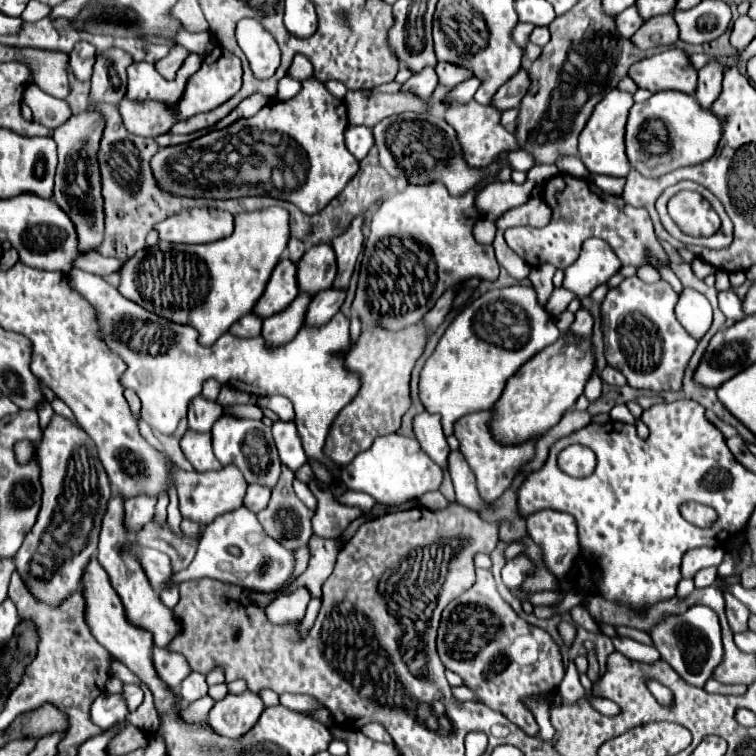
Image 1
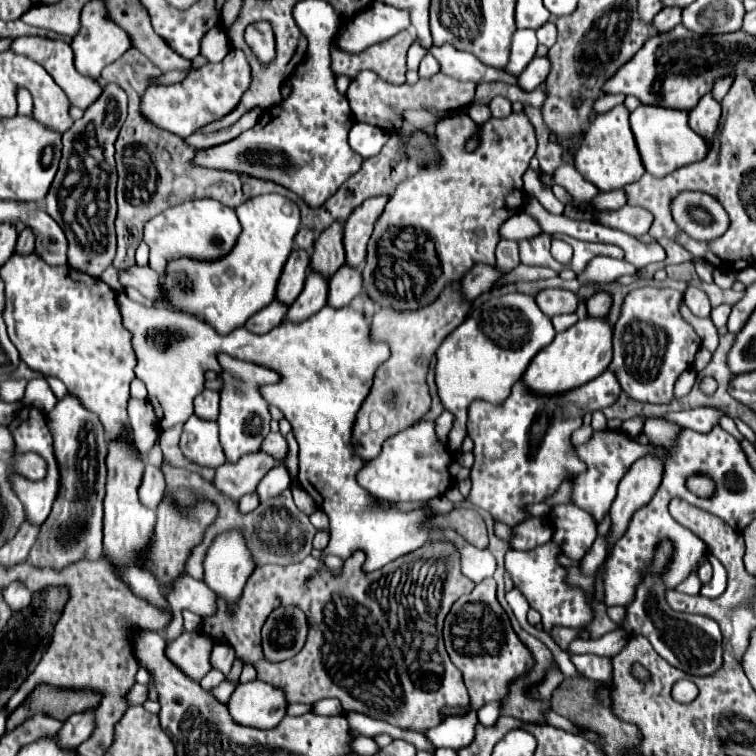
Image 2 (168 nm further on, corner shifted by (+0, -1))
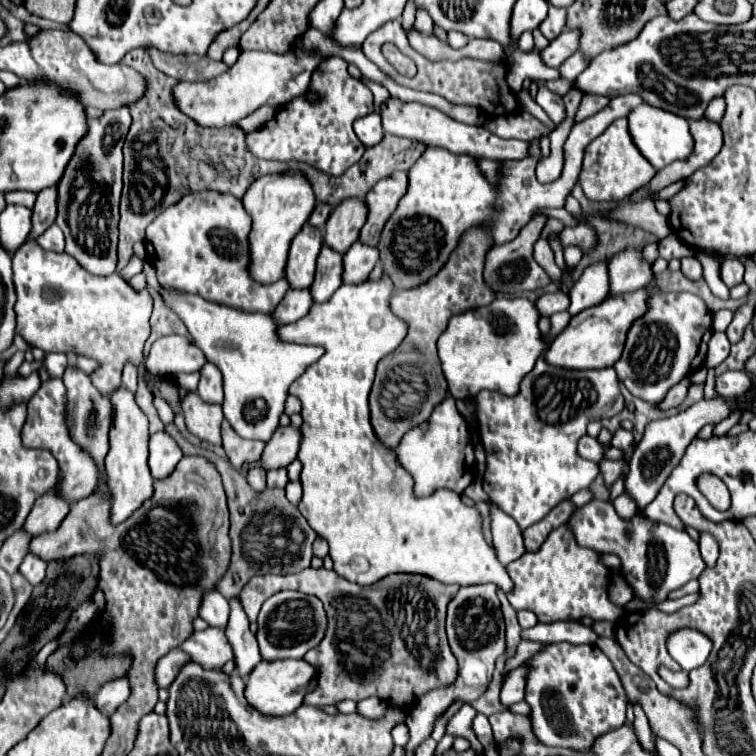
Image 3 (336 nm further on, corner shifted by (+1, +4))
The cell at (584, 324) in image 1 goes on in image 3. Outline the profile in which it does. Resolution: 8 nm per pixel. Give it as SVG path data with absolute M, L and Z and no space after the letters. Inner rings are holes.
M624 250L616 254L608 264L610 294L626 294L646 286L652 280L650 264L640 258L640 250Z

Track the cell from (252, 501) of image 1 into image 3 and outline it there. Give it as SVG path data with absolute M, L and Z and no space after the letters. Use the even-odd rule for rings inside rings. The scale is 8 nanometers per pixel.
M278 468L278 470L270 470L268 478L266 478L266 486L268 488L284 488L288 484L288 474L286 468Z

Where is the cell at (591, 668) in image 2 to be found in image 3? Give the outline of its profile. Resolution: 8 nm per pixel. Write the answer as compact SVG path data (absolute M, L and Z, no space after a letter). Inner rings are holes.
M550 644L530 658L530 676L526 682L526 702L530 704L534 734L546 746L588 750L596 736L620 728L626 720L628 698L622 682L594 644Z

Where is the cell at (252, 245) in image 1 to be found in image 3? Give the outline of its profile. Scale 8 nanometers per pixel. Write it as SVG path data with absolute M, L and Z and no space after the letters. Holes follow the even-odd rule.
M286 172L278 176L262 176L246 190L242 204L246 212L252 216L252 230L248 234L250 244L250 264L248 274L254 282L260 284L272 284L278 282L284 276L286 256L292 238L300 232L300 228L306 224L308 216L314 210L316 198L306 182L306 178L300 172Z

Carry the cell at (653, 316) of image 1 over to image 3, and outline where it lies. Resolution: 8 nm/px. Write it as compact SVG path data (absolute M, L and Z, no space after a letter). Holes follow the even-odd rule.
M654 292L648 298L646 314L632 322L626 334L624 352L614 364L614 370L632 396L660 404L668 388L704 364L710 336L712 312L698 296L688 292Z

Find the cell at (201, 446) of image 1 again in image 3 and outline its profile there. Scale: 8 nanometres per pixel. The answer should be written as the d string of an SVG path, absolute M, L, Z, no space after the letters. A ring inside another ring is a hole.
M190 392L182 404L182 412L184 412L188 432L192 432L194 436L198 436L208 444L214 444L214 446L222 444L220 424L224 416L218 404L206 404L200 400L196 392Z

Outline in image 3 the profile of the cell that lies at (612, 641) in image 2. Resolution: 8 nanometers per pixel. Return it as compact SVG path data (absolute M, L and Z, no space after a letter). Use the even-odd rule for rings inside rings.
M524 662L522 666L518 666L518 668L514 668L506 674L504 686L502 686L502 692L500 692L500 700L502 700L504 706L512 706L512 704L524 700L528 674L530 674L530 664L528 662Z

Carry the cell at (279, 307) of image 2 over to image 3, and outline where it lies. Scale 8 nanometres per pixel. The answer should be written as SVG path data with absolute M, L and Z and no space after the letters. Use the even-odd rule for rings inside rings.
M288 290L288 294L280 300L280 306L276 306L276 312L272 312L272 318L276 318L276 324L290 324L302 318L312 306L310 290Z

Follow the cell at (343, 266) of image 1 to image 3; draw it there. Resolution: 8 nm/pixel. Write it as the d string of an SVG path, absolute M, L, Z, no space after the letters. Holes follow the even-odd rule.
M394 172L390 178L380 180L368 194L366 194L366 206L368 206L368 218L364 228L360 230L358 242L364 242L368 246L376 246L380 230L384 222L390 218L390 214L396 210L398 200L404 196L408 186L408 174L406 172Z

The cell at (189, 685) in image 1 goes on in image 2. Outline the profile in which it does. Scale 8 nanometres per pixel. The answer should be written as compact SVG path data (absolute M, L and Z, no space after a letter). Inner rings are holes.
M211 669L207 675L201 679L201 685L205 685L205 689L213 689L217 687L221 681L225 680L225 675L217 669Z

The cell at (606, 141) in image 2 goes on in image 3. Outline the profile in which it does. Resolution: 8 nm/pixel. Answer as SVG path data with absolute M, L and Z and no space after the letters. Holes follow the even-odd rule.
M620 118L612 122L604 130L604 134L594 138L590 146L584 150L584 162L582 162L582 172L578 182L590 200L622 202L634 190L646 186L654 176L656 176L654 166L640 154L636 144L632 142L632 136L628 134L628 120Z

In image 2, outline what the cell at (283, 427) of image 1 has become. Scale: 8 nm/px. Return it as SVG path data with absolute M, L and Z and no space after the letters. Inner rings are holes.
M269 433L261 443L261 449L269 451L269 455L277 455L277 461L283 463L283 457L287 455L287 441L281 433Z

